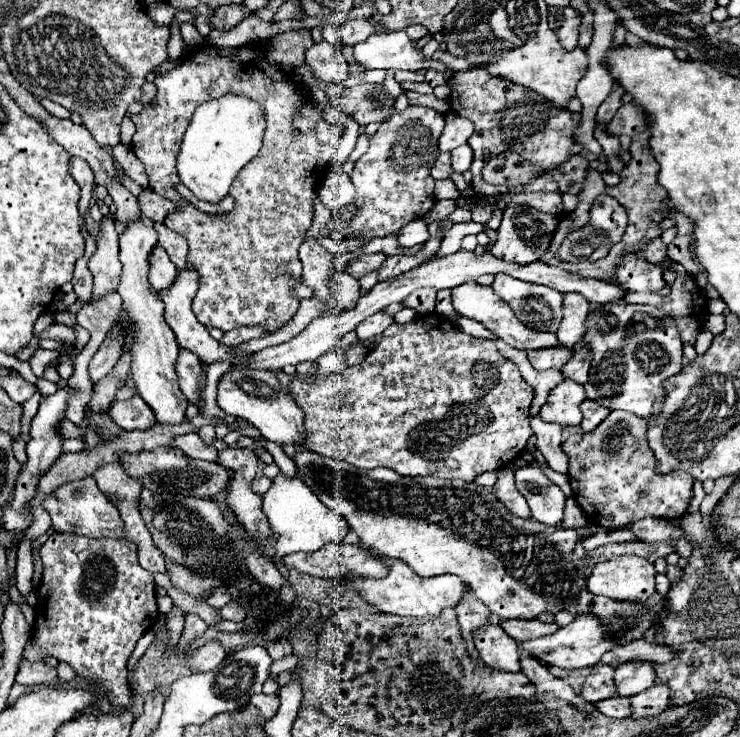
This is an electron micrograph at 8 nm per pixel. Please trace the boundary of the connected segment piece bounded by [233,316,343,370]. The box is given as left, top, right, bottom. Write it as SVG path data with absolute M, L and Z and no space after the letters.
M321 316L321 318L315 318L301 334L297 334L295 338L291 338L289 342L283 342L279 346L271 346L271 348L265 348L261 352L255 352L253 354L253 360L249 360L249 364L239 364L239 366L233 366L233 368L257 368L257 370L281 370L285 368L287 364L293 364L297 366L299 362L307 362L307 360L317 360L321 354L329 352L333 346L339 344L339 338L343 334L337 336L335 332L335 320L337 316Z

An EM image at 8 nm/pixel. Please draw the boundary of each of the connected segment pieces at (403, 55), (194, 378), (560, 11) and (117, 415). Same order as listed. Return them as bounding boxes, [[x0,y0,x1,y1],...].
[[353,32,453,72],[177,348,201,404],[549,6,581,50],[109,394,157,430]]

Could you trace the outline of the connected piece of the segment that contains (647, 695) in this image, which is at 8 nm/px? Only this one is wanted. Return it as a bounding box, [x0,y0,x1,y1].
[631,684,669,720]

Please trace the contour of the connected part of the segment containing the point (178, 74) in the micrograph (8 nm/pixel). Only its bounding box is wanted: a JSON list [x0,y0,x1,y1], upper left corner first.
[131,30,343,334]

